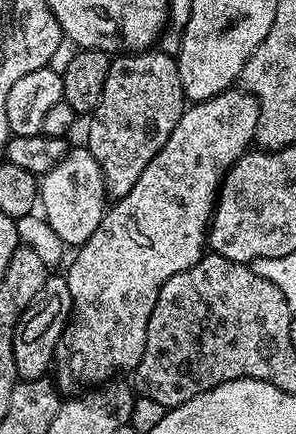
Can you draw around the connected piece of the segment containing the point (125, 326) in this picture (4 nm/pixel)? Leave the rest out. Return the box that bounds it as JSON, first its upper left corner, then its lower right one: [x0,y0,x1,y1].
[55,88,259,384]

